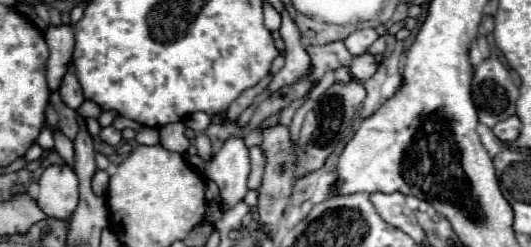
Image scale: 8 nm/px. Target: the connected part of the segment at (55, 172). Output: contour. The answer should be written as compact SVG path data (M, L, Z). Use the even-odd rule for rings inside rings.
M49 166L39 180L37 206L51 218L69 220L79 204L77 176L69 166Z

